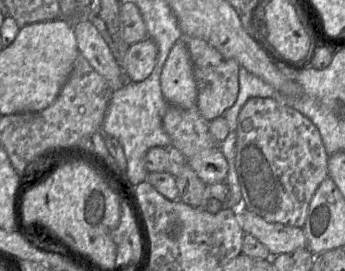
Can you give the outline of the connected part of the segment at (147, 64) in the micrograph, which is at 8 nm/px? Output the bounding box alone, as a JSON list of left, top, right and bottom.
[125,38,158,82]

